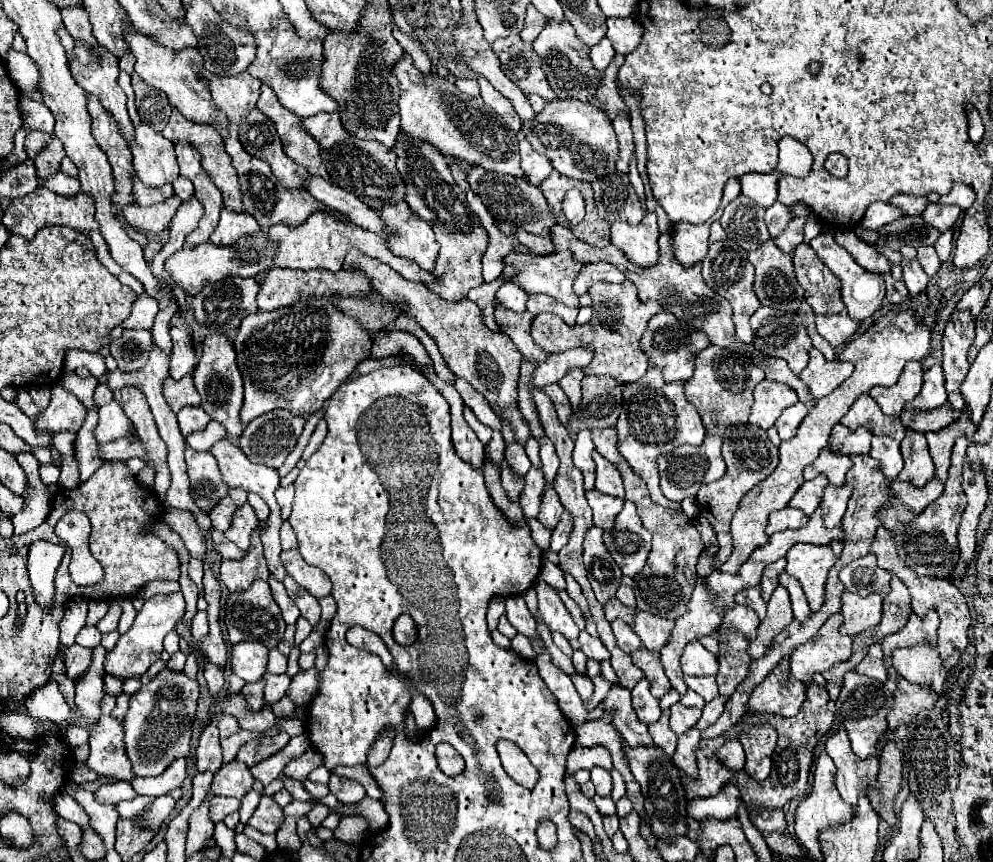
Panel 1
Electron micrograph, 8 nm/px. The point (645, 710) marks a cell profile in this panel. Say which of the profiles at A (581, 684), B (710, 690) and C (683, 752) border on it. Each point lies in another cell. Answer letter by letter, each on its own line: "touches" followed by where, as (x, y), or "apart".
A: apart
B: apart
C: apart

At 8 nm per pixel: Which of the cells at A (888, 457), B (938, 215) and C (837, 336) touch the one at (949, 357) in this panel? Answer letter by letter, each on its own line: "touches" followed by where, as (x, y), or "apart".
A: apart
B: apart
C: apart

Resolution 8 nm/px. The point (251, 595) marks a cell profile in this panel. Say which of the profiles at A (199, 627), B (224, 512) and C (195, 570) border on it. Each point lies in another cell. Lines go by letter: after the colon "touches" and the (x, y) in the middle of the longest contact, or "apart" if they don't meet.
A: apart
B: apart
C: apart

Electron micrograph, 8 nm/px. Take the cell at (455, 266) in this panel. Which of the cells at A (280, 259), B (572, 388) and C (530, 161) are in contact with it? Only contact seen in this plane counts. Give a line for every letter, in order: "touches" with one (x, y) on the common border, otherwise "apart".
A: touches (435, 276)
B: apart
C: apart

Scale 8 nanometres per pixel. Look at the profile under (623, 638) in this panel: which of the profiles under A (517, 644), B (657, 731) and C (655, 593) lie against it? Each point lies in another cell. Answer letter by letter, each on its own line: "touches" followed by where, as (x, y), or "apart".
A: apart
B: apart
C: apart

